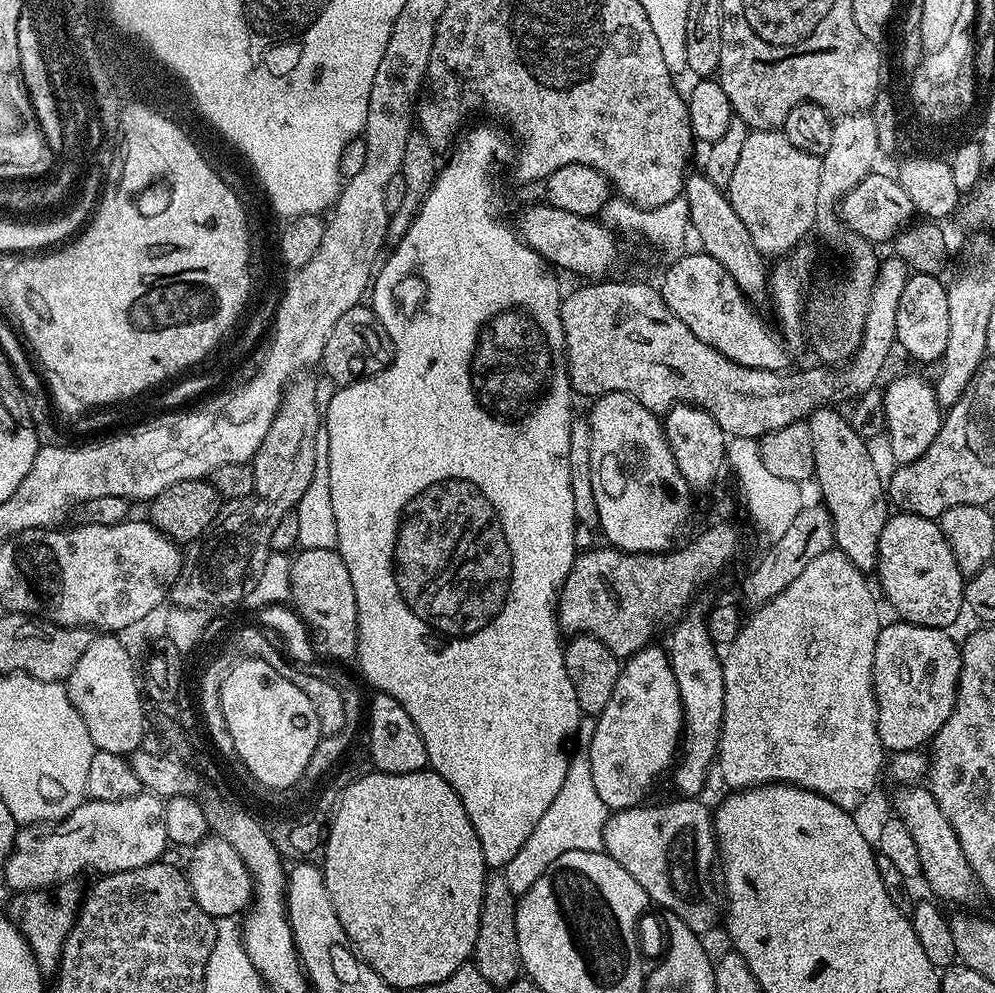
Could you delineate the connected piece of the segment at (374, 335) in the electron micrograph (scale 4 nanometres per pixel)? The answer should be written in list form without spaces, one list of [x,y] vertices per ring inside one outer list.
[[[357,306],[346,310],[346,314],[334,322],[334,330],[330,330],[330,338],[326,338],[322,369],[333,380],[333,385],[343,386],[364,380],[367,376],[376,376],[391,364],[393,355],[390,334],[386,334],[375,312],[371,307]]]

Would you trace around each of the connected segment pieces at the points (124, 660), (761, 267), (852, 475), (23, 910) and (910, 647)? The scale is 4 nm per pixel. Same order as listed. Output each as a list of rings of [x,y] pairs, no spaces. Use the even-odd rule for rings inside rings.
[[[100,634],[93,639],[92,644],[86,648],[86,654],[78,658],[78,666],[69,674],[66,687],[68,697],[73,706],[82,714],[82,722],[86,722],[86,730],[90,730],[90,738],[98,752],[109,752],[127,757],[139,749],[143,732],[145,697],[142,695],[142,680],[138,675],[138,664],[132,661],[126,645],[120,641],[116,634]]]
[[[696,170],[685,179],[682,195],[688,203],[688,223],[694,236],[700,239],[699,247],[710,258],[715,258],[726,269],[726,274],[734,278],[738,290],[753,305],[760,306],[770,296],[770,268],[766,257],[754,246],[742,218],[734,214],[734,206],[730,206],[725,189],[714,186],[703,171]]]
[[[832,406],[816,408],[806,423],[810,442],[814,442],[814,484],[820,487],[819,499],[827,508],[834,526],[835,547],[858,571],[871,573],[878,562],[878,538],[890,515],[886,484],[882,473],[874,470],[868,453],[869,441],[863,440],[850,426],[847,415]]]
[[[65,882],[49,895],[47,891],[17,892],[11,898],[12,905],[6,908],[9,916],[16,924],[16,929],[26,938],[30,950],[40,963],[40,970],[45,974],[55,973],[60,958],[60,951],[70,934],[70,930],[76,924],[76,917],[82,903],[82,892],[76,889],[77,885]]]
[[[907,622],[885,623],[878,634],[872,685],[878,706],[878,736],[889,753],[914,752],[923,749],[942,730],[954,710],[960,677],[961,645],[952,641],[952,632],[943,628],[918,626]]]

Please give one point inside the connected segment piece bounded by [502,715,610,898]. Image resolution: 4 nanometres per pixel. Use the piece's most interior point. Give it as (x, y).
(576, 820)

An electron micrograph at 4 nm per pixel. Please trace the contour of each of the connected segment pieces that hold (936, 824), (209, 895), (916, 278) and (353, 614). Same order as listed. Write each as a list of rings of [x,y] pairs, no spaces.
[[[908,786],[898,791],[900,792],[894,800],[897,810],[895,813],[907,826],[918,849],[921,877],[932,890],[931,895],[938,896],[936,898],[943,903],[972,903],[976,896],[979,897],[979,884],[973,871],[970,870],[969,863],[966,862],[966,854],[962,852],[961,843],[958,842],[951,822],[942,813],[932,792],[924,786]]]
[[[209,834],[196,843],[189,856],[192,857],[188,860],[188,868],[186,867],[188,889],[194,894],[198,906],[202,906],[202,910],[206,910],[206,914],[213,918],[239,917],[249,907],[253,894],[252,879],[246,870],[246,864],[242,858],[238,858],[238,850],[234,850],[230,842]]]
[[[912,272],[909,275],[905,288],[902,289],[902,298],[898,301],[898,322],[896,323],[895,343],[904,347],[908,356],[921,360],[924,364],[935,365],[944,357],[946,342],[950,335],[950,302],[945,281],[940,281],[939,275],[931,276],[921,272]]]
[[[300,548],[291,557],[291,563],[290,604],[308,628],[315,655],[325,661],[351,661],[355,657],[358,642],[358,602],[354,598],[354,582],[350,582],[350,570],[346,570],[346,562],[336,548]]]

